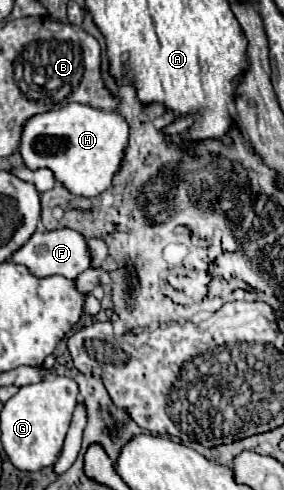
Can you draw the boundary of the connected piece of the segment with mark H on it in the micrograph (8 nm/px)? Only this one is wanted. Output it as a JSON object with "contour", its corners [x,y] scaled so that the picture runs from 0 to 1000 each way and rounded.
{"contour":[[[236,212],[208,224],[123,233],[88,249],[67,314],[95,343],[173,343],[194,367],[250,396],[327,404],[391,380],[391,367],[433,331],[447,278],[447,249],[412,229],[335,224],[299,212]]]}

